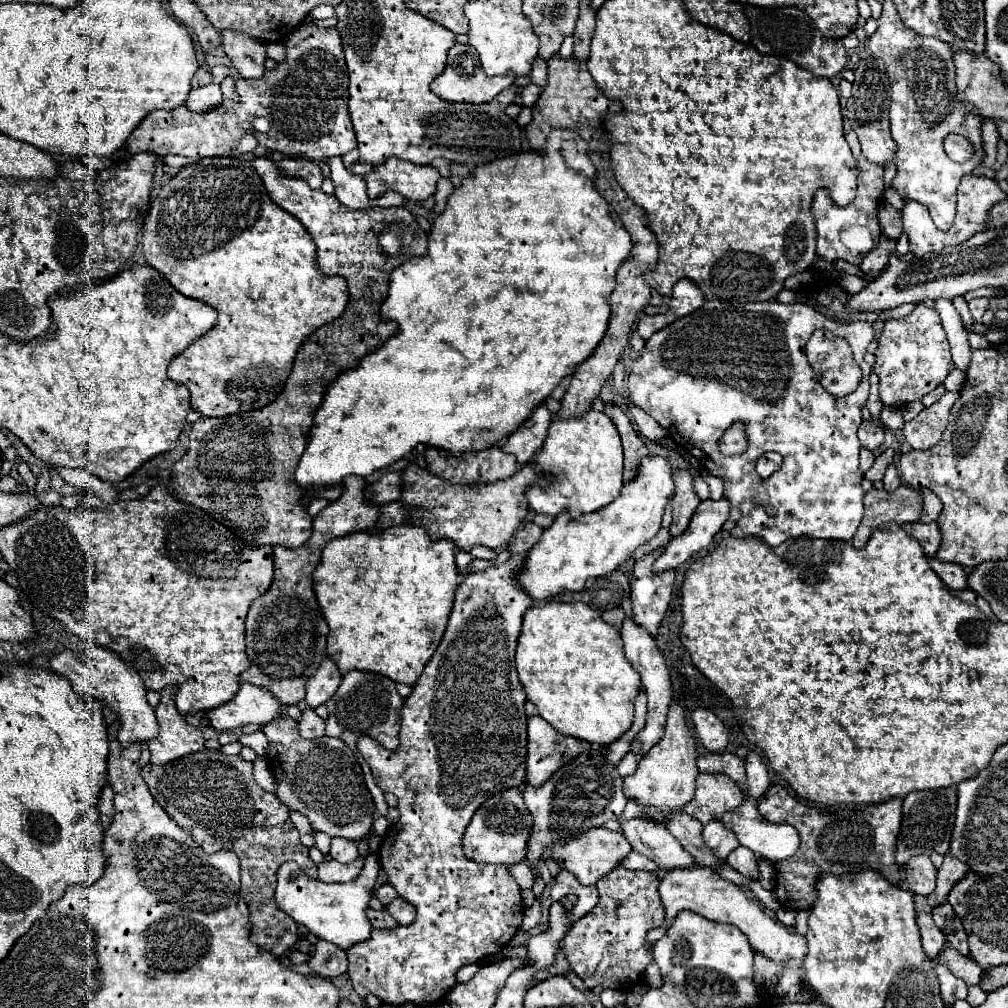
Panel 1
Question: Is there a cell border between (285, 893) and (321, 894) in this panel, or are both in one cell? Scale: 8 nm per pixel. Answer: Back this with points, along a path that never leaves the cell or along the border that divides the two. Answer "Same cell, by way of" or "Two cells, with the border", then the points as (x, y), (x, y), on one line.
Same cell, by way of (293, 894)

